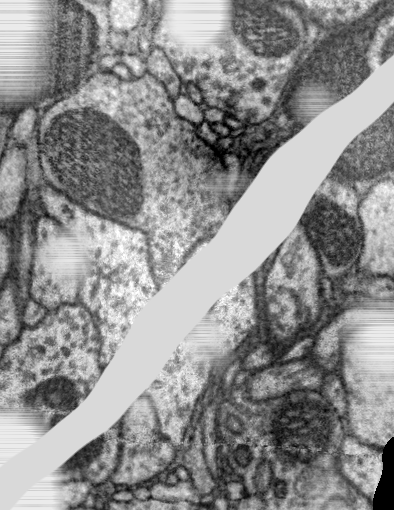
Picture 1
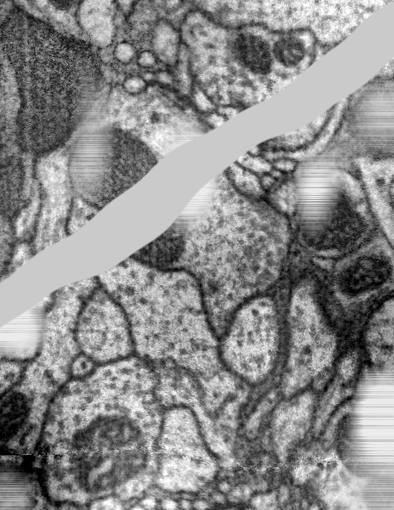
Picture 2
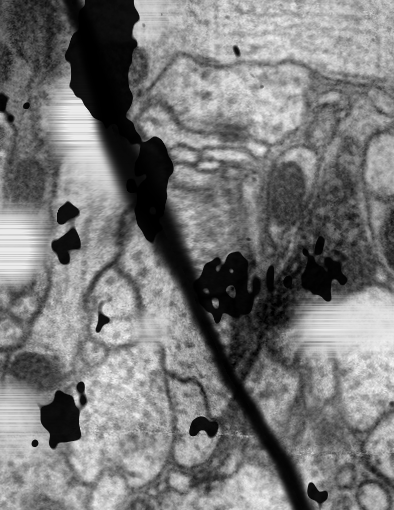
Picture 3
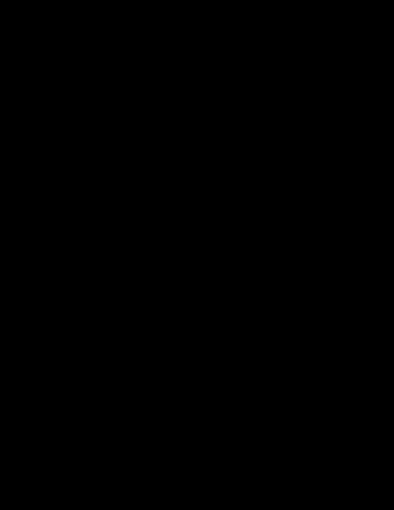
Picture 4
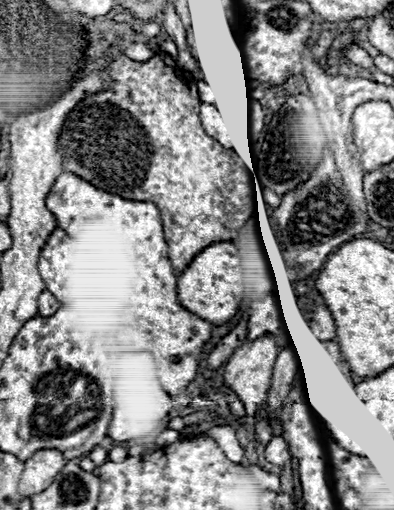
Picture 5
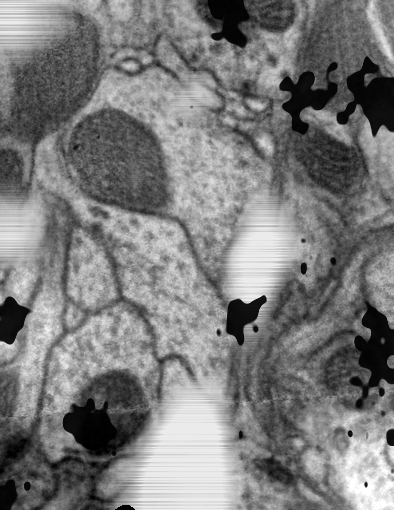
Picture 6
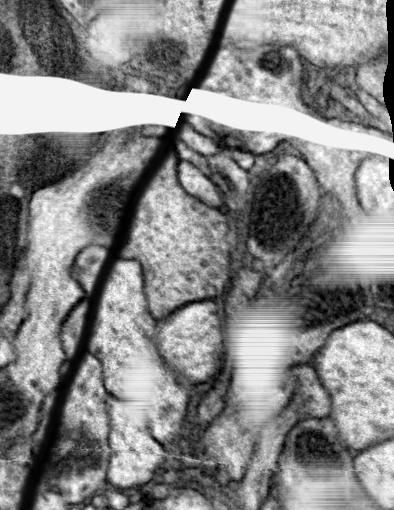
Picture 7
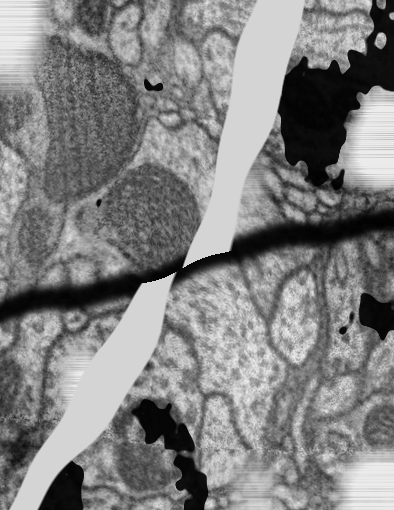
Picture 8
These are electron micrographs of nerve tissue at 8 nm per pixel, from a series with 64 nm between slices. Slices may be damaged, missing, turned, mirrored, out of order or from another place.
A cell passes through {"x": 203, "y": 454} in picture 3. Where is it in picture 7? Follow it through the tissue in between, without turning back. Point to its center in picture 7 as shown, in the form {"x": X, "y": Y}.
{"x": 134, "y": 452}

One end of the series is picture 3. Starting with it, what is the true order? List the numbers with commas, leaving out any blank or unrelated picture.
3, 7, 5, 2, 8, 6, 1

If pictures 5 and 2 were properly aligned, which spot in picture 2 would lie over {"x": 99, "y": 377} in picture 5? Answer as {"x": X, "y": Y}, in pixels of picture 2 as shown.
{"x": 140, "y": 428}

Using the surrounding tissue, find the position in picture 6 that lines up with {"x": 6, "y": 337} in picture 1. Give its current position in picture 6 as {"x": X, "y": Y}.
{"x": 51, "y": 340}

